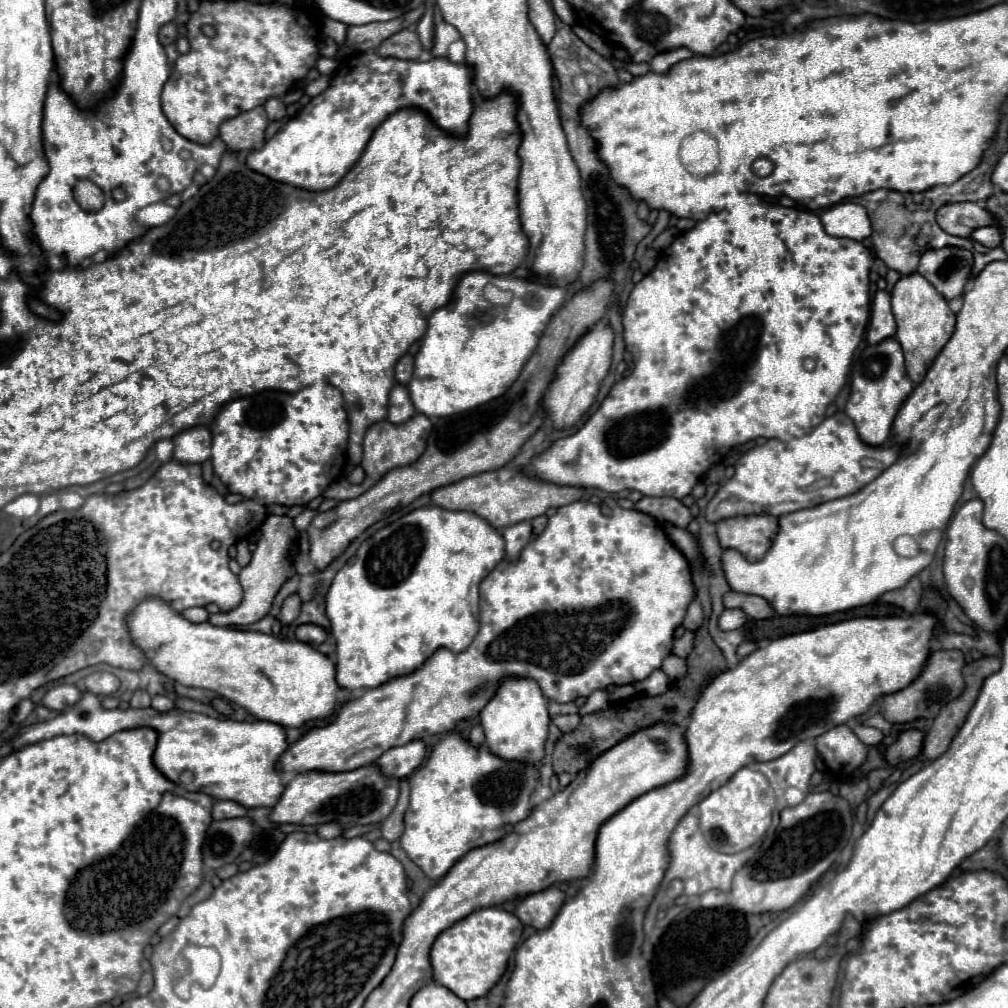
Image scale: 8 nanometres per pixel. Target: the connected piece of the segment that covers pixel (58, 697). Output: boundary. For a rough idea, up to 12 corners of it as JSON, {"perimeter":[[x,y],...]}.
{"perimeter":[[56,685],[44,695],[42,705],[54,711],[78,703],[76,685]]}

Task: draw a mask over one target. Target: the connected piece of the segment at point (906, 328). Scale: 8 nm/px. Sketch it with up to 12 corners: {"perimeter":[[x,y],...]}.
{"perimeter":[[920,273],[892,289],[896,339],[920,383],[956,315]]}

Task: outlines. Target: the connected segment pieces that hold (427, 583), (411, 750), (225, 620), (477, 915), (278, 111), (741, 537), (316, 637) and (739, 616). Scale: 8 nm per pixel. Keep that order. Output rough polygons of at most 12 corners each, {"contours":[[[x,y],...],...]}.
{"contours":[[[420,507],[326,595],[340,687],[478,633],[504,559],[480,515]],[[424,741],[388,749],[376,763],[404,779],[422,765]],[[268,515],[252,561],[240,571],[244,599],[210,615],[216,627],[250,625],[294,575],[300,531]],[[500,907],[436,937],[434,981],[464,1001],[504,975],[524,925]],[[280,99],[264,103],[269,121],[280,121],[286,115],[286,107]],[[740,515],[716,523],[722,549],[740,549],[760,561],[778,519]],[[298,625],[296,639],[320,645],[328,631],[318,625]],[[726,609],[720,615],[720,629],[732,631],[746,623],[742,609]]]}

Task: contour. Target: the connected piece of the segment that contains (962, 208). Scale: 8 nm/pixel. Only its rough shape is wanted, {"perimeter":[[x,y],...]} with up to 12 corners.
{"perimeter":[[948,203],[936,223],[950,235],[970,237],[994,225],[978,203]]}

